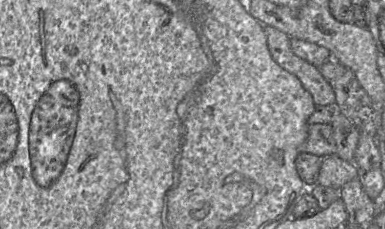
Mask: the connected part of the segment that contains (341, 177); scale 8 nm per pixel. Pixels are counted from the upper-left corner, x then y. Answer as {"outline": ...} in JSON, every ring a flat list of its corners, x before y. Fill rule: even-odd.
{"outline":[[336,154,323,157,317,183,340,190,346,183,360,177,361,171,353,162,339,158]]}

